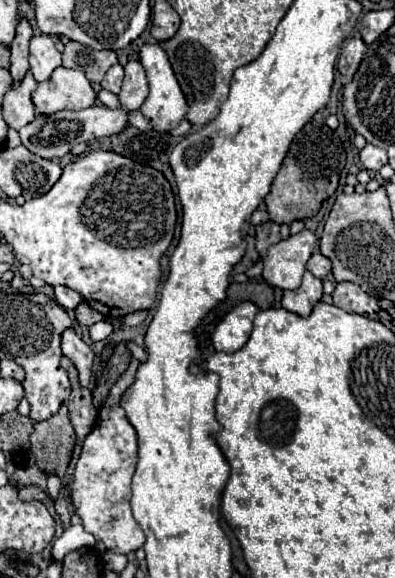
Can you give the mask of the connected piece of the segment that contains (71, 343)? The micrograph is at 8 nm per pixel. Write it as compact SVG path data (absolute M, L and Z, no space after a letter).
M65 329L63 335L61 335L61 349L63 349L63 355L67 355L75 367L79 369L79 379L81 379L81 385L87 387L89 383L89 377L91 377L91 365L95 359L95 353L89 345L85 345L77 333L73 329Z

